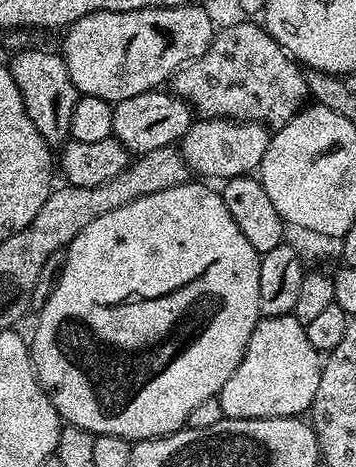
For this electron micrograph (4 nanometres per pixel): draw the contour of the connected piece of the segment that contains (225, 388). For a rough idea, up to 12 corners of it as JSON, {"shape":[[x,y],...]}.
{"shape":[[295,314],[261,318],[218,396],[225,419],[303,416],[321,352]]}

